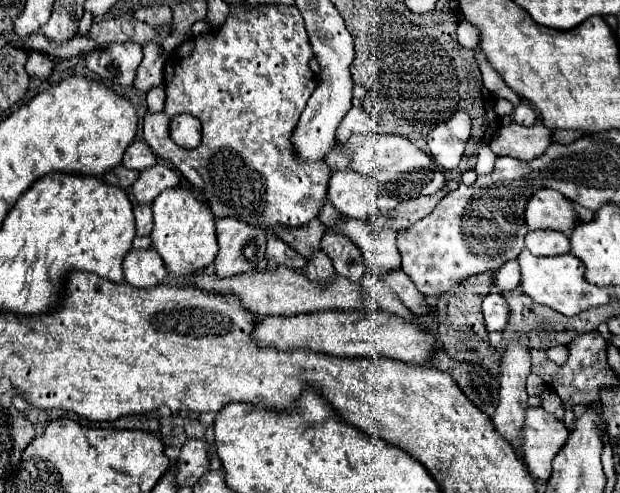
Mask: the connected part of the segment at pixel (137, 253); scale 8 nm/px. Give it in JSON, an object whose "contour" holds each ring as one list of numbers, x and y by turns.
{"contour":[[132,249,124,257,124,279,134,287,154,287,164,283,166,267,154,249]]}

